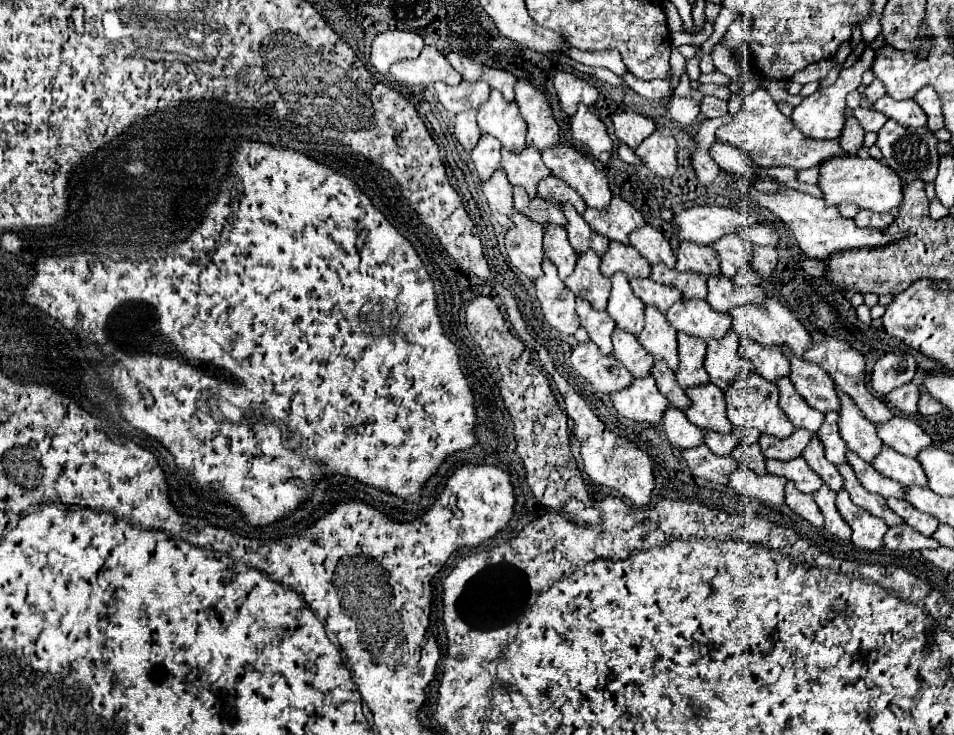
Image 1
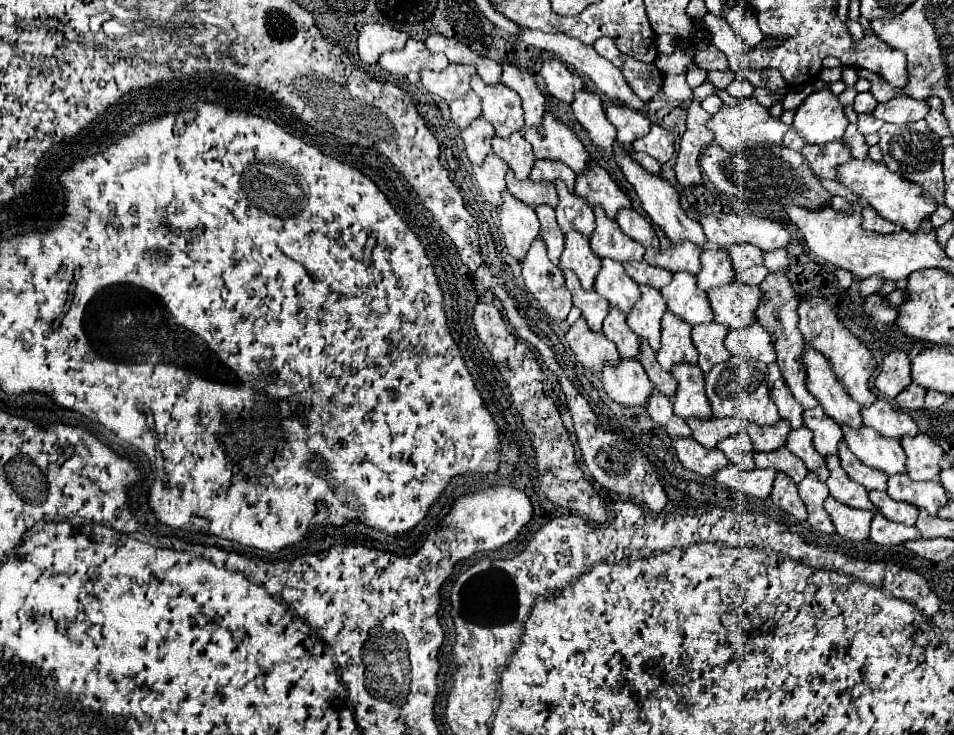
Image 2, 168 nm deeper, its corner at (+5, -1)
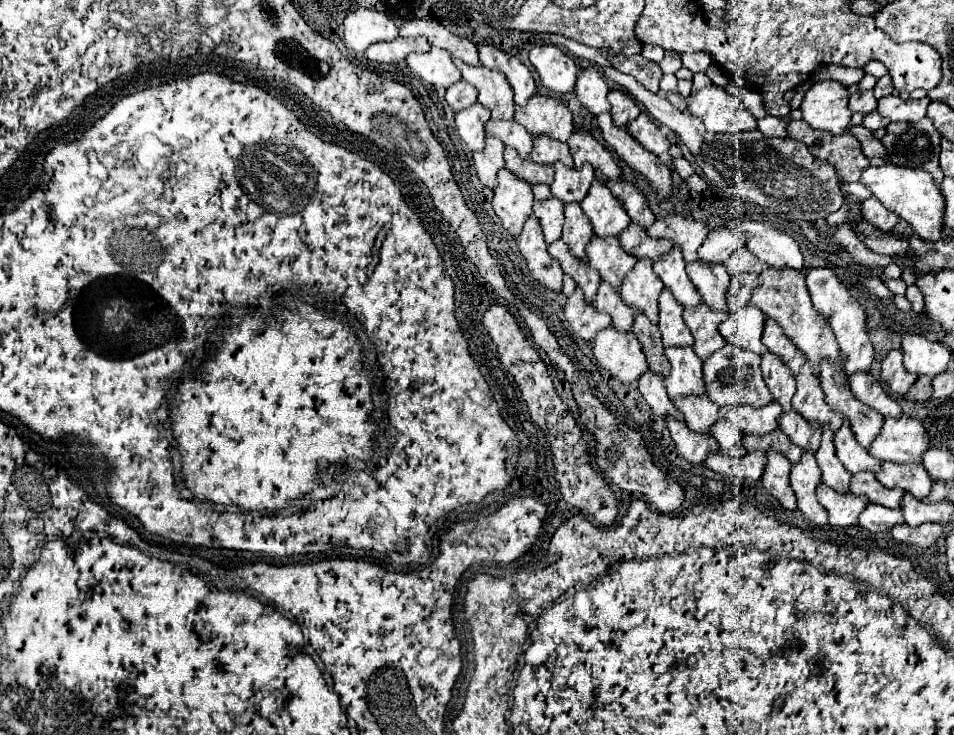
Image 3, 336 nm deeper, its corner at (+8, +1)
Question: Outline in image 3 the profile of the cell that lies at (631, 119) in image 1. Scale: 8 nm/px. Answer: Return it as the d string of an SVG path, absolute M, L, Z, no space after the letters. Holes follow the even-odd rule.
M620 89L610 91L608 101L612 105L610 115L614 119L614 125L618 125L618 127L628 125L632 119L636 119L636 115L640 115L640 107L636 105L636 101L630 99L630 95L620 91Z

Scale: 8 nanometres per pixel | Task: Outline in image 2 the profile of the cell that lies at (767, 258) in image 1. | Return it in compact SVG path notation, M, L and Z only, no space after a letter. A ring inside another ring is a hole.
M769 273L767 279L763 279L763 283L759 285L759 289L765 293L765 301L759 305L757 317L759 317L759 323L771 333L771 339L773 339L773 345L775 345L775 351L777 351L777 365L783 373L783 379L789 385L793 397L805 409L813 409L813 407L819 405L819 401L815 401L815 397L807 391L807 373L803 369L805 339L797 331L797 321L799 321L799 317L797 317L797 305L799 305L797 295L789 285L787 275L783 275L783 273Z

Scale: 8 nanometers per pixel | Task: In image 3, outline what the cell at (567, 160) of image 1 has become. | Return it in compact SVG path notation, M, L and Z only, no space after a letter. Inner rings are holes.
M532 95L524 107L516 105L516 121L532 135L548 135L558 141L568 141L574 125L572 113L564 103L548 95Z

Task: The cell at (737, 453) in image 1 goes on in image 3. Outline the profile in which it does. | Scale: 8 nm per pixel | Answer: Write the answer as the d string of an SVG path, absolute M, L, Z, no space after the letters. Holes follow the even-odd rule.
M720 419L720 423L714 423L710 435L716 437L716 441L720 445L720 453L736 457L736 459L746 453L744 445L742 445L742 433L738 429L734 429L734 425L728 419Z

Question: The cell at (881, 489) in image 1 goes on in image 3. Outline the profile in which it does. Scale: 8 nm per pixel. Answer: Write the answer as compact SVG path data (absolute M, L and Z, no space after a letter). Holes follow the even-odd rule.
M848 419L842 423L842 427L834 433L834 443L836 443L836 455L842 461L842 465L850 473L858 473L862 469L878 473L880 471L880 461L868 455L860 443L856 443L856 437L852 435L852 429L848 427Z

